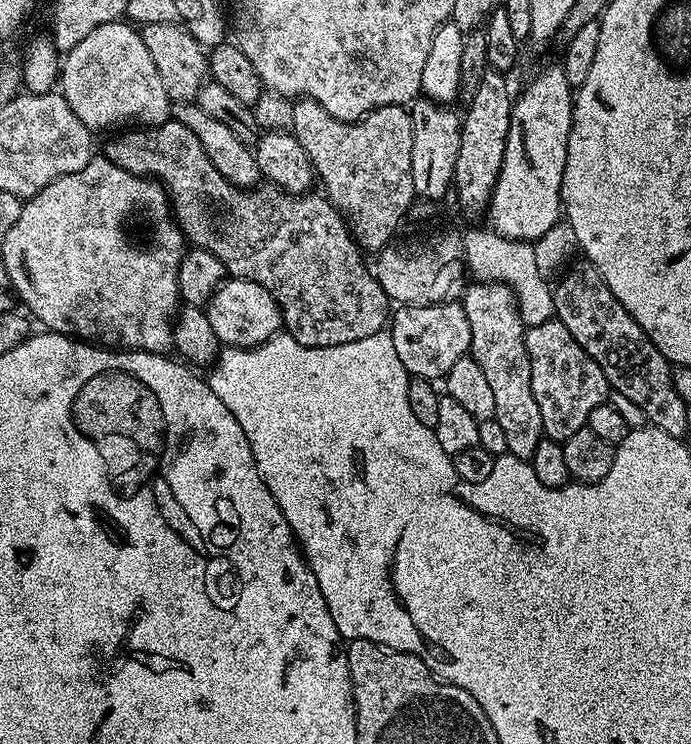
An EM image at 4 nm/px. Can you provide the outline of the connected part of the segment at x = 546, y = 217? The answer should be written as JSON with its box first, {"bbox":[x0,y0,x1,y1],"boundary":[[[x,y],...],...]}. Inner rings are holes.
{"bbox":[486,67,574,242],"boundary":[[[563,67],[544,68],[524,88],[524,93],[515,97],[510,118],[510,134],[506,134],[506,156],[502,158],[502,170],[492,191],[486,209],[487,219],[493,232],[506,238],[535,242],[562,220],[560,191],[566,170],[566,146],[572,129],[572,106],[574,89],[566,82]]]}

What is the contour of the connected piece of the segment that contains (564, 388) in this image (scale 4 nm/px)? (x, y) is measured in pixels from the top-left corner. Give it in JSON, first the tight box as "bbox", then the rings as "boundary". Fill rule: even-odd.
{"bbox":[524,319,609,442],"boundary":[[[558,319],[528,328],[524,341],[526,354],[530,354],[530,386],[534,386],[534,399],[542,414],[545,437],[563,442],[570,434],[578,434],[578,430],[588,427],[590,413],[609,399],[606,374],[602,374],[598,362],[574,342],[570,330]]]}

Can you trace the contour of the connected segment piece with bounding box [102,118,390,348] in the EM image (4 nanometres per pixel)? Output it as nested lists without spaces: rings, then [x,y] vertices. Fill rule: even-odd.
[[[171,118],[165,124],[136,126],[131,130],[124,130],[116,135],[120,134],[121,136],[114,137],[105,148],[102,148],[102,155],[110,162],[114,162],[114,166],[118,166],[127,172],[133,172],[135,176],[141,178],[157,176],[172,191],[172,204],[176,207],[174,220],[185,237],[189,241],[196,240],[192,242],[206,249],[210,254],[214,254],[214,258],[218,258],[218,262],[222,262],[225,273],[229,277],[258,282],[258,286],[266,286],[266,290],[270,290],[270,294],[274,294],[274,302],[278,302],[280,307],[283,331],[287,335],[294,337],[299,344],[307,348],[329,348],[330,346],[342,346],[346,342],[358,342],[358,338],[370,338],[370,334],[385,331],[390,320],[389,298],[383,292],[379,282],[376,281],[373,269],[369,265],[368,268],[364,265],[363,258],[365,259],[365,257],[361,255],[356,241],[348,230],[348,225],[344,222],[344,217],[332,205],[331,200],[320,194],[295,196],[289,192],[283,192],[281,188],[267,182],[261,183],[255,188],[239,188],[230,182],[226,182],[226,178],[222,178],[222,174],[218,170],[214,170],[214,162],[210,162],[210,158],[206,158],[206,150],[202,150],[202,142],[198,142],[198,138],[194,138],[194,134],[190,134],[190,130],[186,130],[186,126],[182,126],[182,122]]]

